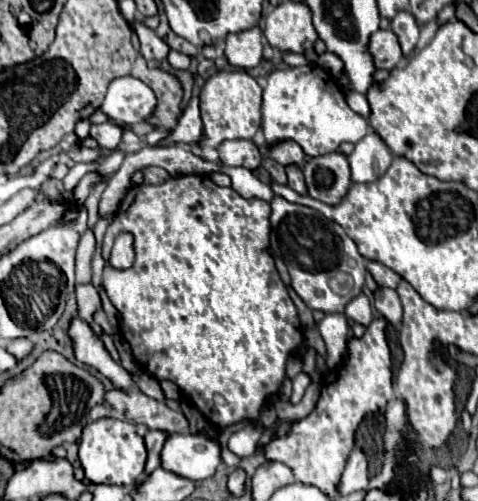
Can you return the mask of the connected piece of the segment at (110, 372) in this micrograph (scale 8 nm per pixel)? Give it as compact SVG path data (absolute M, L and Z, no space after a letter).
M74 320L70 324L70 336L74 340L74 352L76 352L76 358L80 362L84 362L84 364L94 366L96 370L100 370L100 374L104 374L106 378L110 378L116 388L128 390L128 388L134 386L132 376L120 364L116 364L110 358L110 354L106 352L102 340L98 340L92 334L92 330L88 328L86 322Z

